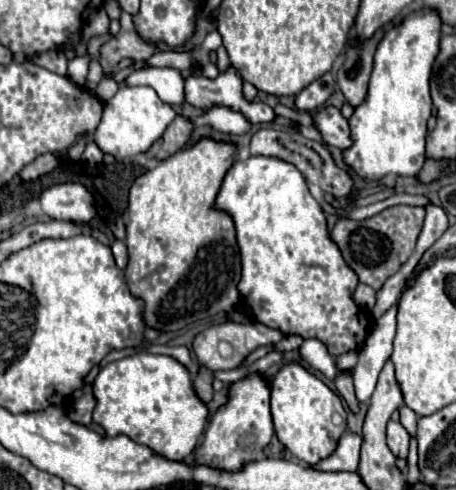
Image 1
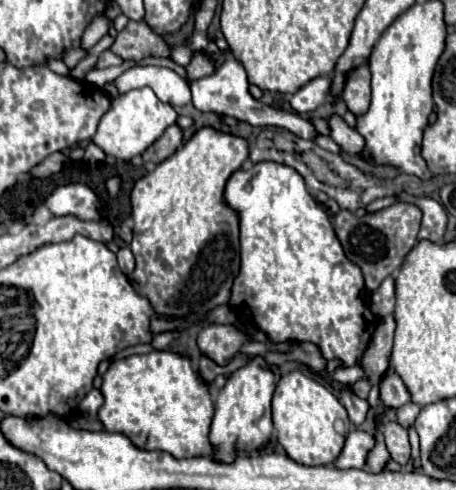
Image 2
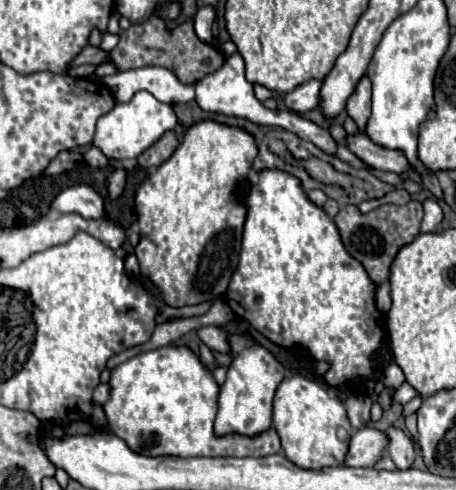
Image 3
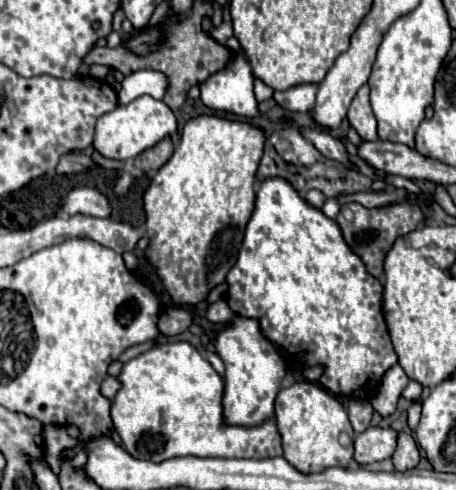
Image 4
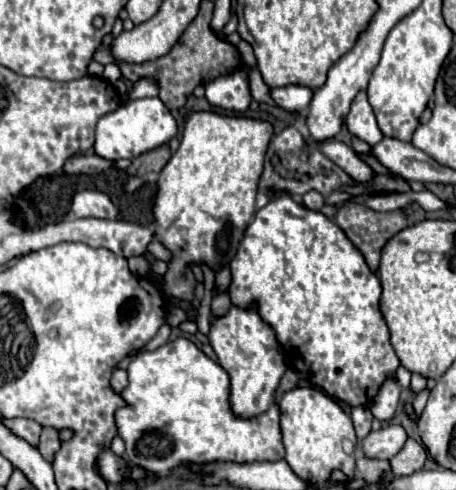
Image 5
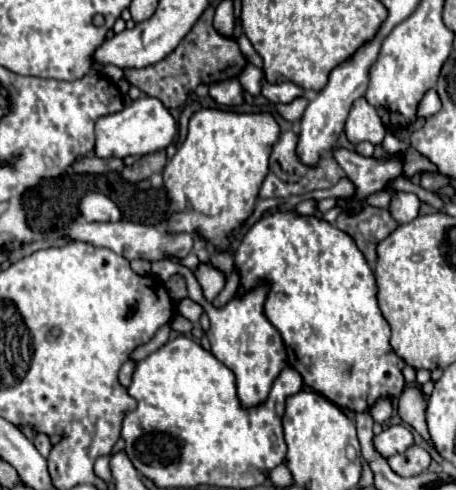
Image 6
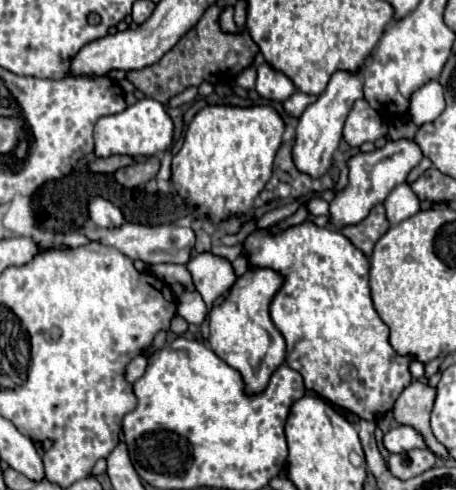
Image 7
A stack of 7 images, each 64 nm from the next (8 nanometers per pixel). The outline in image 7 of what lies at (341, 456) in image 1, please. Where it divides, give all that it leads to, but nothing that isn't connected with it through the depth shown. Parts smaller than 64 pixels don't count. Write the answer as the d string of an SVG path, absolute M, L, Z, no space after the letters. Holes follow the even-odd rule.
M396 426L384 436L384 446L388 452L408 452L412 448L426 448L424 436L412 426Z

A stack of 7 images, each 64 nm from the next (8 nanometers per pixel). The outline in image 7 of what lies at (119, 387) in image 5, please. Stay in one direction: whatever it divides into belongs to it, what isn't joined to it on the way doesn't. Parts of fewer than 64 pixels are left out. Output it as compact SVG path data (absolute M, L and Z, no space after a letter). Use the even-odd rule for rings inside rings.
M139 355L134 358L130 364L126 367L126 380L130 383L134 383L145 372L148 366L149 356Z

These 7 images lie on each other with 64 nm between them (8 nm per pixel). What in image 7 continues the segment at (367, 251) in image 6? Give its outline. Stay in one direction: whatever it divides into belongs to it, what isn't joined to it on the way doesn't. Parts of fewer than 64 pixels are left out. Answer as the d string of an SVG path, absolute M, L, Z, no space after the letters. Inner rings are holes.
M378 204L376 208L372 208L370 216L364 218L360 224L356 226L348 226L342 230L342 234L358 248L362 250L366 256L372 254L372 248L376 244L376 240L390 228L386 214L384 214L384 206Z

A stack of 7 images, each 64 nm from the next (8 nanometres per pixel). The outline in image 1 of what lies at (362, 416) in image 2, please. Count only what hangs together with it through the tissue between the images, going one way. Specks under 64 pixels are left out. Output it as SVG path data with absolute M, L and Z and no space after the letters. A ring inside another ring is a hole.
M340 374L338 378L336 378L336 388L338 388L338 392L340 392L340 396L344 398L344 402L348 404L348 408L350 408L350 412L358 412L360 410L360 402L358 402L358 398L356 398L356 394L354 394L354 388L352 388L352 376L350 374Z

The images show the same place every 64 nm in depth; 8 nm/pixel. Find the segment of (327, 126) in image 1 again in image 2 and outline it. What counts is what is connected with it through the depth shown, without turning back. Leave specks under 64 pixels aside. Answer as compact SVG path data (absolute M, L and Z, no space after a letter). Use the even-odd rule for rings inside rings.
M334 116L330 120L330 128L332 128L332 140L338 142L344 152L348 154L364 152L364 138L354 128L350 128L340 116Z

